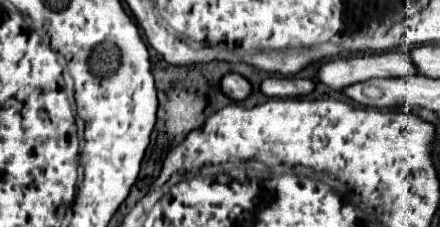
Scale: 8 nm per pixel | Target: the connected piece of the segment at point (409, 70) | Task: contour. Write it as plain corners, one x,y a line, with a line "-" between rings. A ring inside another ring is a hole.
405,52
361,54
351,58
335,58
319,68
319,80
333,90
343,90
349,84
359,84
371,78
411,78
417,66

